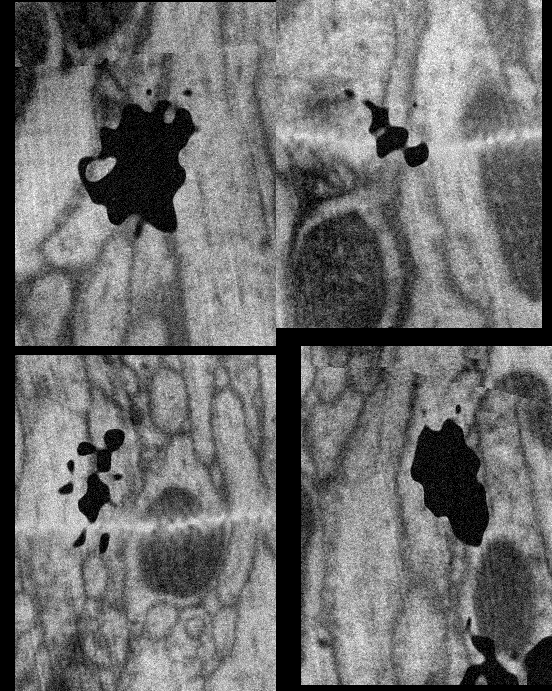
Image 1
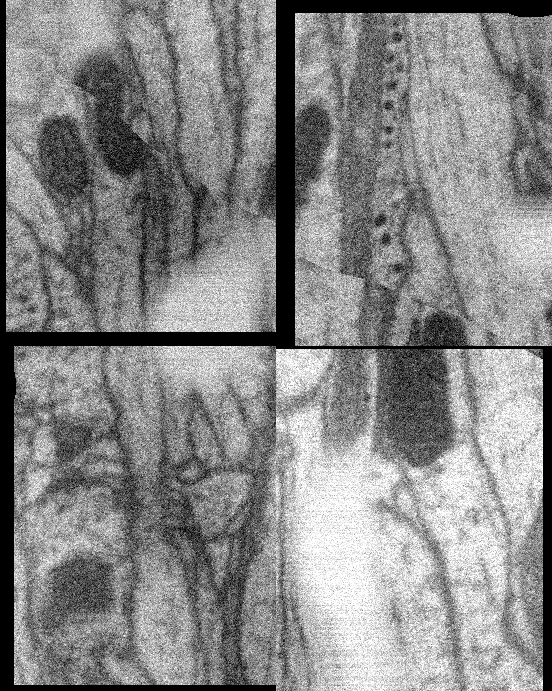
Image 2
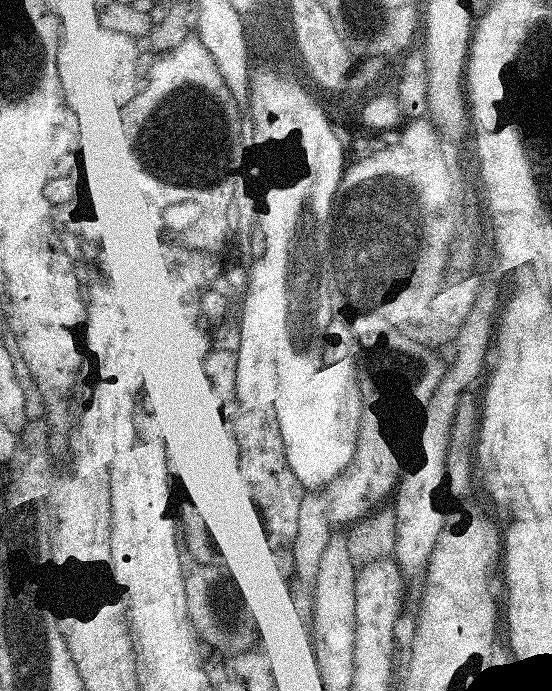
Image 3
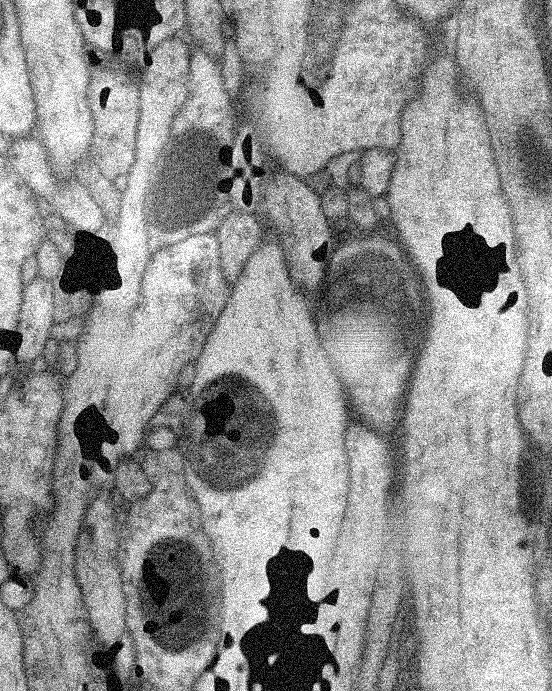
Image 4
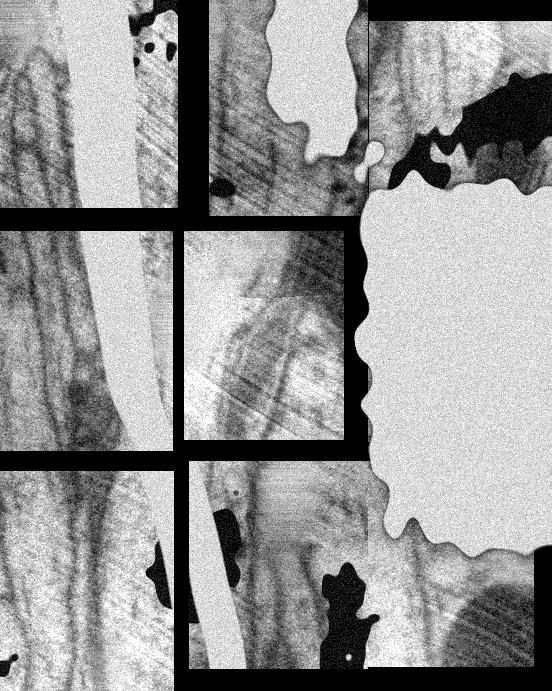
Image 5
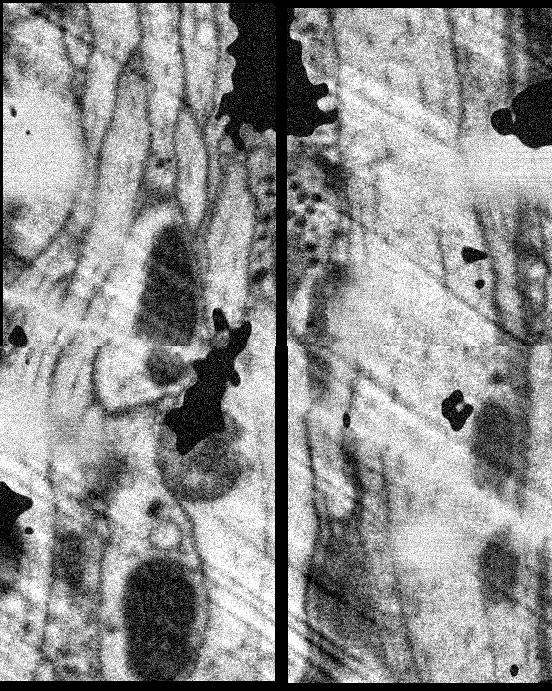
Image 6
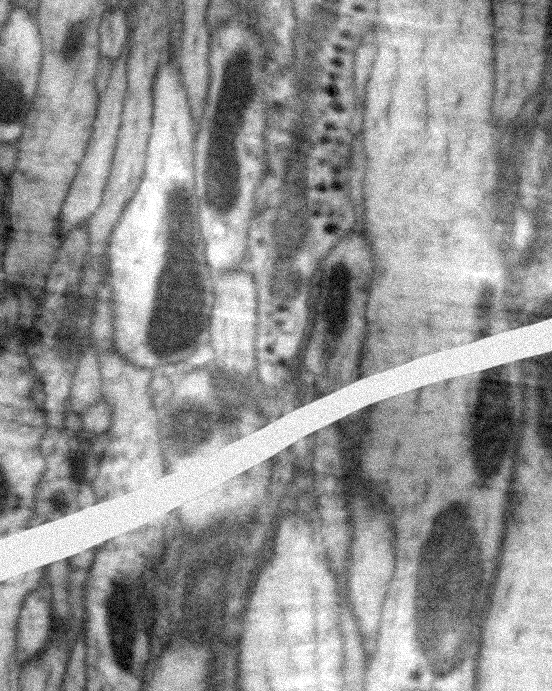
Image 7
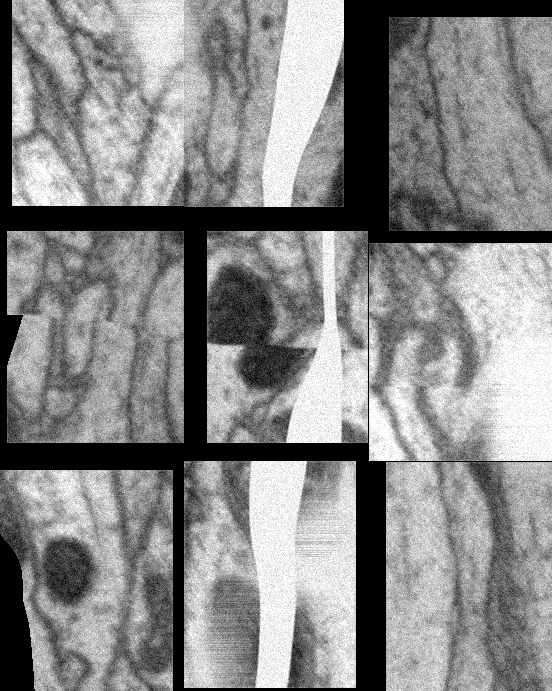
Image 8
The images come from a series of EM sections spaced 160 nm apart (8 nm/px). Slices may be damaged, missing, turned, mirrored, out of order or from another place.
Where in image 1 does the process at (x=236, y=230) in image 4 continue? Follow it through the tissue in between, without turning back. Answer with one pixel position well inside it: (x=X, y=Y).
(x=224, y=622)

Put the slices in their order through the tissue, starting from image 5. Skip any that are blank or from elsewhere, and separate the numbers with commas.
5, 2, 7, 6, 8, 4, 1, 3

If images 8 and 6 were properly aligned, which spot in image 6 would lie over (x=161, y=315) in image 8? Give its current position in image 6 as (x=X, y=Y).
(x=110, y=308)

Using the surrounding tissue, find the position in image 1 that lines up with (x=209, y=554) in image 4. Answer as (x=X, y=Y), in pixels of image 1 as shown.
(x=538, y=551)

